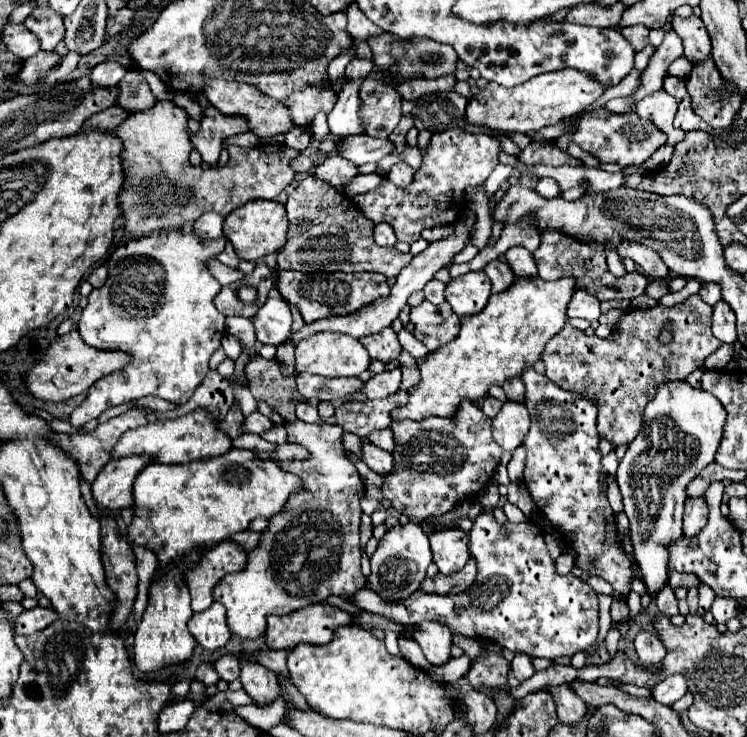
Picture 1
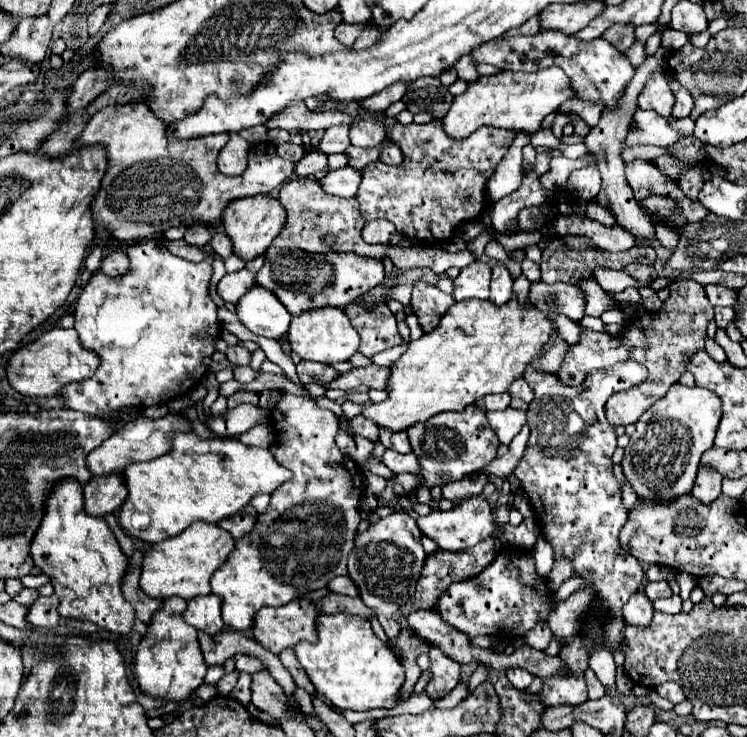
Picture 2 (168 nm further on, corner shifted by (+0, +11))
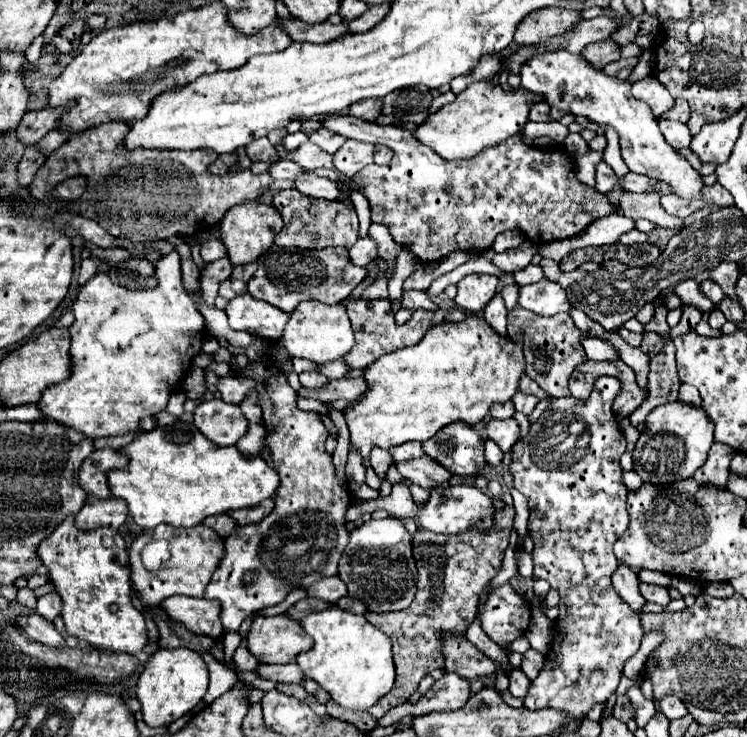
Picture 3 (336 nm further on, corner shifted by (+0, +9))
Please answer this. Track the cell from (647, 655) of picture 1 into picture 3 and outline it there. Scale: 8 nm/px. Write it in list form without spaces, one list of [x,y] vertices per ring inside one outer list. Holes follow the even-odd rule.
[[[620,564],[618,570],[616,570],[614,576],[612,576],[612,582],[614,582],[616,592],[628,602],[628,606],[630,606],[636,614],[640,614],[640,612],[642,612],[642,606],[646,604],[646,600],[644,600],[642,594],[640,594],[640,588],[638,588],[640,582],[638,582],[636,572],[630,570],[628,566]]]

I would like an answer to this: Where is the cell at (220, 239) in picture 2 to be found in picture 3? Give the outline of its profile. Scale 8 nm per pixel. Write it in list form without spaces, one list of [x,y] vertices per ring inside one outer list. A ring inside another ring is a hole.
[[[208,240],[202,244],[200,248],[200,256],[206,260],[206,262],[214,262],[214,260],[220,260],[226,256],[226,246],[220,242],[220,240]]]

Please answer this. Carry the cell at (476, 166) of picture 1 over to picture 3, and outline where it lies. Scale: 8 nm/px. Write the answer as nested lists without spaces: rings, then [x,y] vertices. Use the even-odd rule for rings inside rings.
[[[328,114],[320,120],[320,124],[322,128],[334,130],[336,134],[342,134],[346,138],[392,148],[394,158],[388,166],[369,164],[354,176],[354,182],[358,190],[361,185],[360,192],[370,202],[372,222],[388,226],[392,238],[414,252],[422,262],[438,262],[454,250],[484,252],[492,246],[494,238],[508,228],[522,230],[534,244],[572,238],[594,220],[614,212],[606,194],[600,194],[598,190],[582,186],[582,182],[578,182],[574,174],[574,162],[560,146],[542,150],[526,144],[520,136],[514,136],[506,142],[500,142],[498,146],[486,146],[486,150],[482,150],[482,154],[476,154],[474,158],[450,162],[440,158],[434,150],[430,150],[430,146],[416,142],[414,134],[398,124],[382,126],[376,122],[362,122],[360,118],[354,118],[350,114]]]

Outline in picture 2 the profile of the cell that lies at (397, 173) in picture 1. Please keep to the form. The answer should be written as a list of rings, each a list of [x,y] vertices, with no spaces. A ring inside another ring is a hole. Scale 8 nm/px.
[[[392,142],[382,144],[382,148],[380,148],[380,162],[398,166],[398,164],[402,162],[402,152],[400,152],[400,148],[398,148],[396,144],[392,144]]]

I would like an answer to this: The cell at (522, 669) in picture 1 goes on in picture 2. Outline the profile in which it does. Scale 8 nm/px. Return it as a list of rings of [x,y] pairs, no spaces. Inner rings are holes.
[[[510,668],[510,672],[506,672],[506,676],[512,682],[512,686],[518,690],[528,688],[532,678],[534,678],[534,676],[530,676],[530,672],[522,672],[522,668]]]

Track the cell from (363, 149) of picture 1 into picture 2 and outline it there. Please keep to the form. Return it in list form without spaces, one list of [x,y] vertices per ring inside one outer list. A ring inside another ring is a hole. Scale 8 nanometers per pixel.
[[[334,126],[324,130],[324,136],[320,140],[318,150],[324,154],[338,154],[344,152],[350,146],[350,138],[348,138],[348,130],[346,126]]]

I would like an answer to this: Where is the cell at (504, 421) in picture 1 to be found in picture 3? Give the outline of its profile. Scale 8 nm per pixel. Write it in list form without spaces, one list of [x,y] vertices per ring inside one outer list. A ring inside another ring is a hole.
[[[506,418],[506,420],[490,420],[486,424],[486,434],[490,440],[494,440],[504,452],[508,452],[516,440],[518,440],[518,422],[514,418]]]

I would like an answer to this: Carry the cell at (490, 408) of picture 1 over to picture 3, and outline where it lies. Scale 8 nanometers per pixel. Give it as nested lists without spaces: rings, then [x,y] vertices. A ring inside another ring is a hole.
[[[512,400],[502,402],[502,404],[496,402],[496,404],[490,408],[490,416],[492,416],[492,418],[504,420],[504,418],[510,418],[512,414],[514,414],[514,404],[512,404]]]

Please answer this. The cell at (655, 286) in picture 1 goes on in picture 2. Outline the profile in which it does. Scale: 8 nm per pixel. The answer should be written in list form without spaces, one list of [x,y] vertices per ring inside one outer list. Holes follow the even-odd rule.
[[[628,264],[624,272],[634,280],[638,280],[638,286],[650,286],[650,282],[656,278],[654,266],[646,266],[646,264]]]

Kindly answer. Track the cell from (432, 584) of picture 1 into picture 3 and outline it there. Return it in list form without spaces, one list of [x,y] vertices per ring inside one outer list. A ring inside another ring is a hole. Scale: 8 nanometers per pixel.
[[[506,506],[496,512],[496,530],[490,534],[460,534],[460,536],[444,536],[426,530],[418,530],[412,536],[414,558],[418,566],[418,592],[414,602],[400,612],[368,612],[366,618],[370,624],[380,628],[392,642],[394,664],[396,664],[396,684],[390,694],[386,694],[378,704],[374,704],[368,714],[374,718],[382,718],[386,710],[404,704],[418,688],[420,680],[428,670],[444,668],[444,658],[440,652],[440,634],[452,632],[464,636],[466,628],[476,618],[476,606],[480,592],[490,584],[490,580],[498,574],[504,558],[504,550],[508,546],[510,528],[514,520],[514,506]]]

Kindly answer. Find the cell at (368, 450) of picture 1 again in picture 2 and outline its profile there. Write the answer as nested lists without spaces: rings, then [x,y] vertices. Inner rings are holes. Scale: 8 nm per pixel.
[[[386,450],[382,462],[384,462],[394,474],[400,474],[400,472],[418,474],[418,470],[420,470],[418,458],[416,458],[412,452],[410,452],[410,454],[398,454],[398,452],[394,452],[394,450]]]

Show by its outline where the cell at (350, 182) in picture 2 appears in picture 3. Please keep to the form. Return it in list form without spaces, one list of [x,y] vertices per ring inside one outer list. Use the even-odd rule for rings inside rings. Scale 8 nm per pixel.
[[[304,172],[296,178],[296,188],[312,198],[324,198],[324,200],[338,200],[342,196],[338,182],[328,178],[318,178],[310,172]]]

